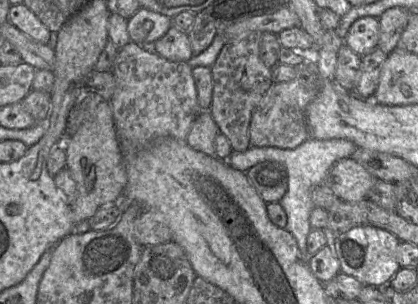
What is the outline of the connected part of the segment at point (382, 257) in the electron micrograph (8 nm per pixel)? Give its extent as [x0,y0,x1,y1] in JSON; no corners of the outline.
[330,226,401,288]

